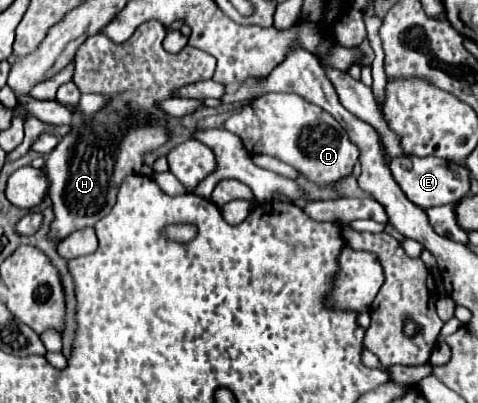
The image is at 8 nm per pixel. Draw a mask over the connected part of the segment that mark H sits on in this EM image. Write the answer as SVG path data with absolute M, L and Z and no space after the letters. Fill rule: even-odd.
M145 21L137 27L133 37L121 45L115 45L109 37L99 33L79 47L73 73L75 85L81 93L103 93L111 95L113 101L87 123L75 123L73 131L47 155L45 167L55 211L55 221L49 229L51 239L65 239L73 231L93 227L103 219L113 209L125 175L139 173L143 153L167 141L165 119L155 103L169 99L171 91L177 87L213 77L215 59L209 53L187 45L173 55L163 49L163 39L165 25ZM93 69L97 69L97 73L93 73Z

